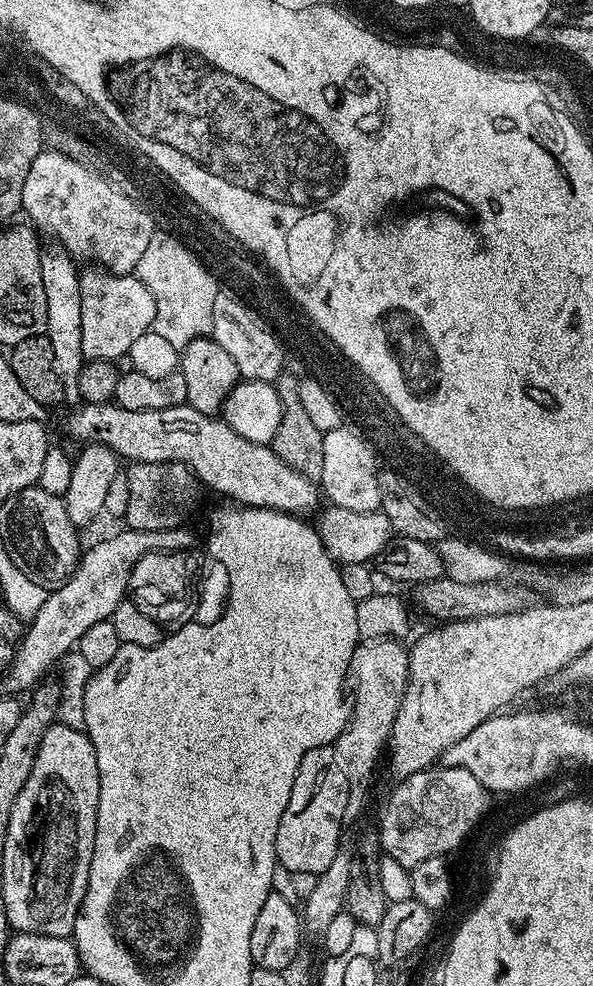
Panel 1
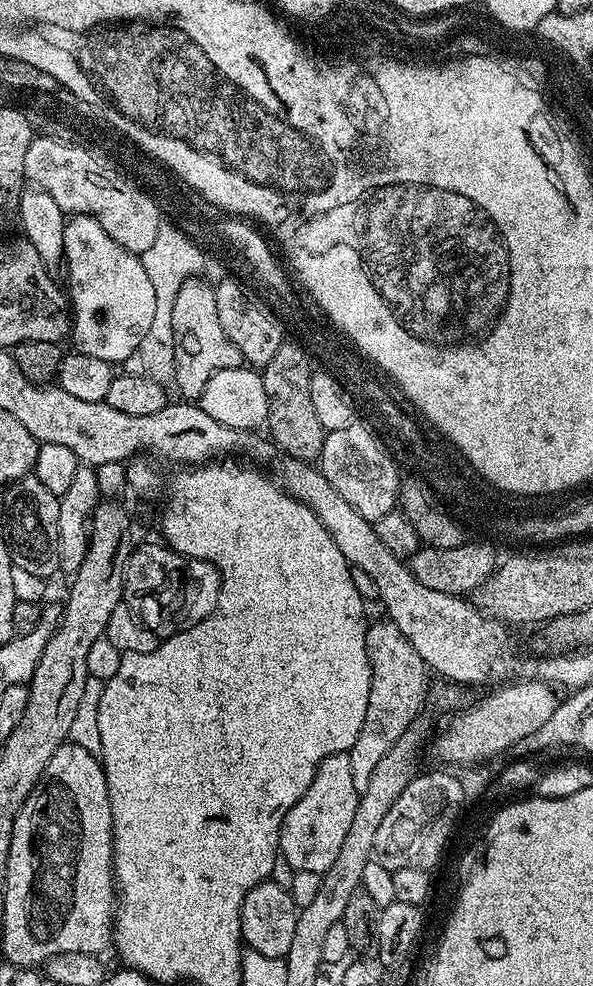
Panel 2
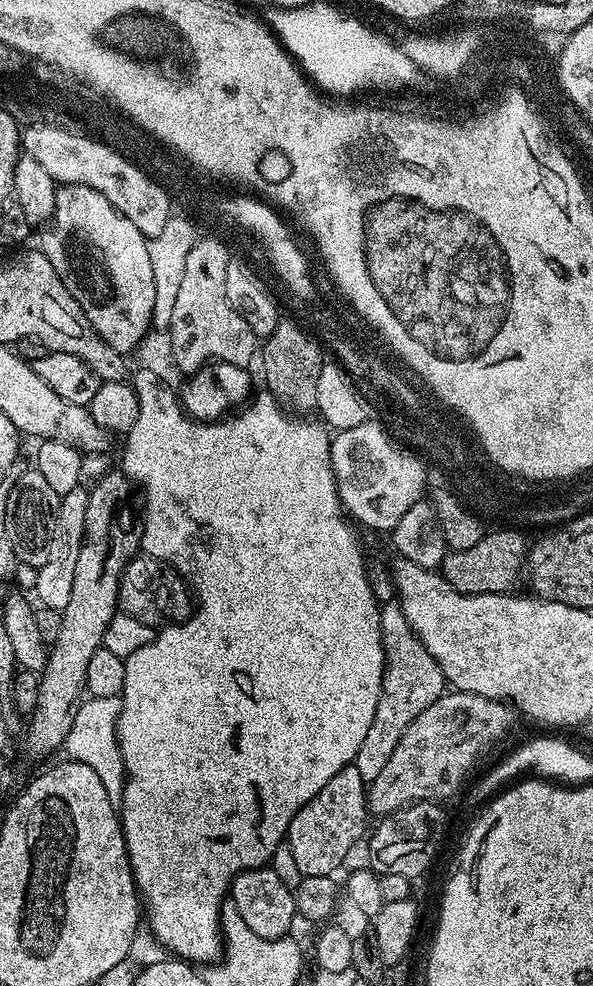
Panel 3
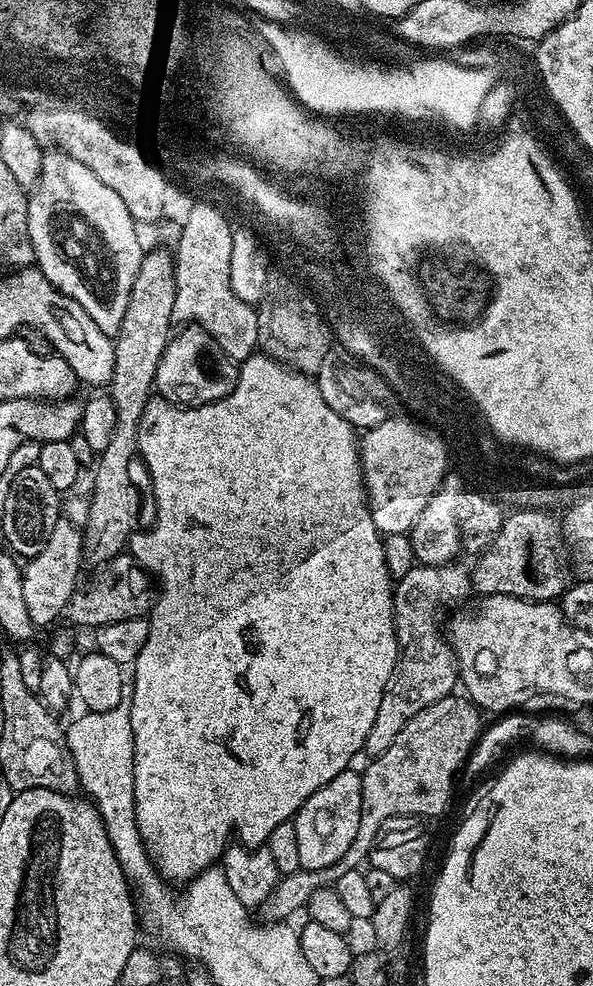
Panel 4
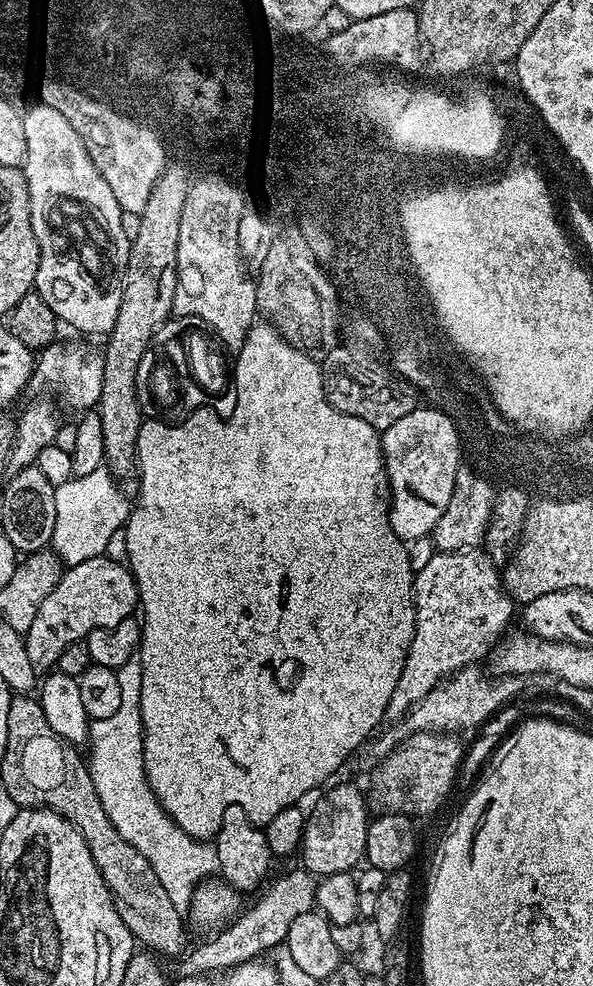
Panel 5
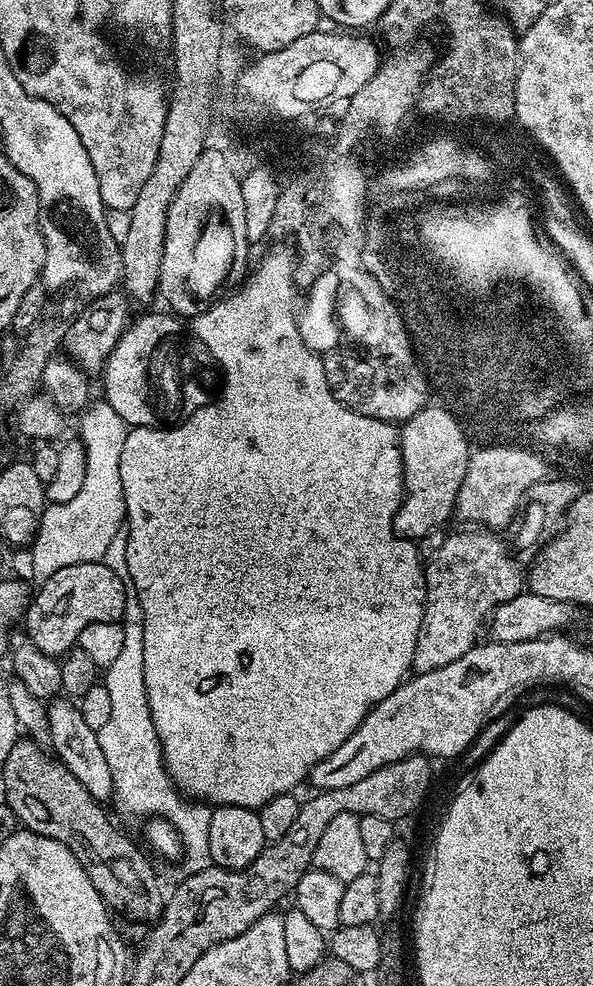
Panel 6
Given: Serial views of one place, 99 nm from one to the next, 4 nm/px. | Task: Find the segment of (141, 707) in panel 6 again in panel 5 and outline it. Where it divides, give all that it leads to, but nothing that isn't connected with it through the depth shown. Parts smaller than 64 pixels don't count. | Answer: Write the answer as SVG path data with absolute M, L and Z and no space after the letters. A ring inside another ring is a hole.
M139 655L132 656L126 666L116 669L116 677L122 686L122 706L118 706L117 712L110 714L110 718L93 720L88 725L88 739L86 741L86 761L90 778L94 782L94 790L97 792L102 809L114 830L130 844L134 846L146 858L158 881L170 896L170 901L178 909L187 909L192 903L192 892L206 879L215 877L220 871L218 866L218 854L216 845L212 842L195 840L188 836L171 818L166 810L160 807L158 798L150 790L148 779L144 773L144 731L142 730L142 718L140 717L140 691L142 690L142 662Z

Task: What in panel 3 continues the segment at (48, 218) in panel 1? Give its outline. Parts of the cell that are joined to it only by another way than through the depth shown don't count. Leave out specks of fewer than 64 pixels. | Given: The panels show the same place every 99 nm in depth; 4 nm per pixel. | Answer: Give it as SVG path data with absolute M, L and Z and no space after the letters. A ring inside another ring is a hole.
M38 123L23 129L22 148L34 162L46 169L57 185L81 184L101 192L123 216L138 226L144 237L156 237L166 227L167 201L161 181L142 171L103 140L79 131Z

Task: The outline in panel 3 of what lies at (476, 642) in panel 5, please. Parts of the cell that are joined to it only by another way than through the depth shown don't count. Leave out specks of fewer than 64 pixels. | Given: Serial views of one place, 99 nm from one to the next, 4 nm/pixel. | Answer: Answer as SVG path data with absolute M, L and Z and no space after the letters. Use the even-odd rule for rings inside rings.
M389 602L381 607L380 633L386 661L384 681L378 698L378 710L374 710L374 722L370 722L370 730L366 730L366 739L362 746L358 746L354 761L358 774L362 774L365 782L378 777L414 718L446 692L446 681L438 662L430 654L430 650L422 646L410 622L406 622L399 603Z

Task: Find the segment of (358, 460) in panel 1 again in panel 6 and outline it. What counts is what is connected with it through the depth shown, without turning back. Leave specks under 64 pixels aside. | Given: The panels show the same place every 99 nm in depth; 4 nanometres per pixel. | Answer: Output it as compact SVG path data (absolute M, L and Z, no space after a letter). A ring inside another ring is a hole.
M425 406L399 429L404 467L404 498L396 511L396 530L405 538L421 538L453 519L458 490L466 478L470 440L447 407Z

